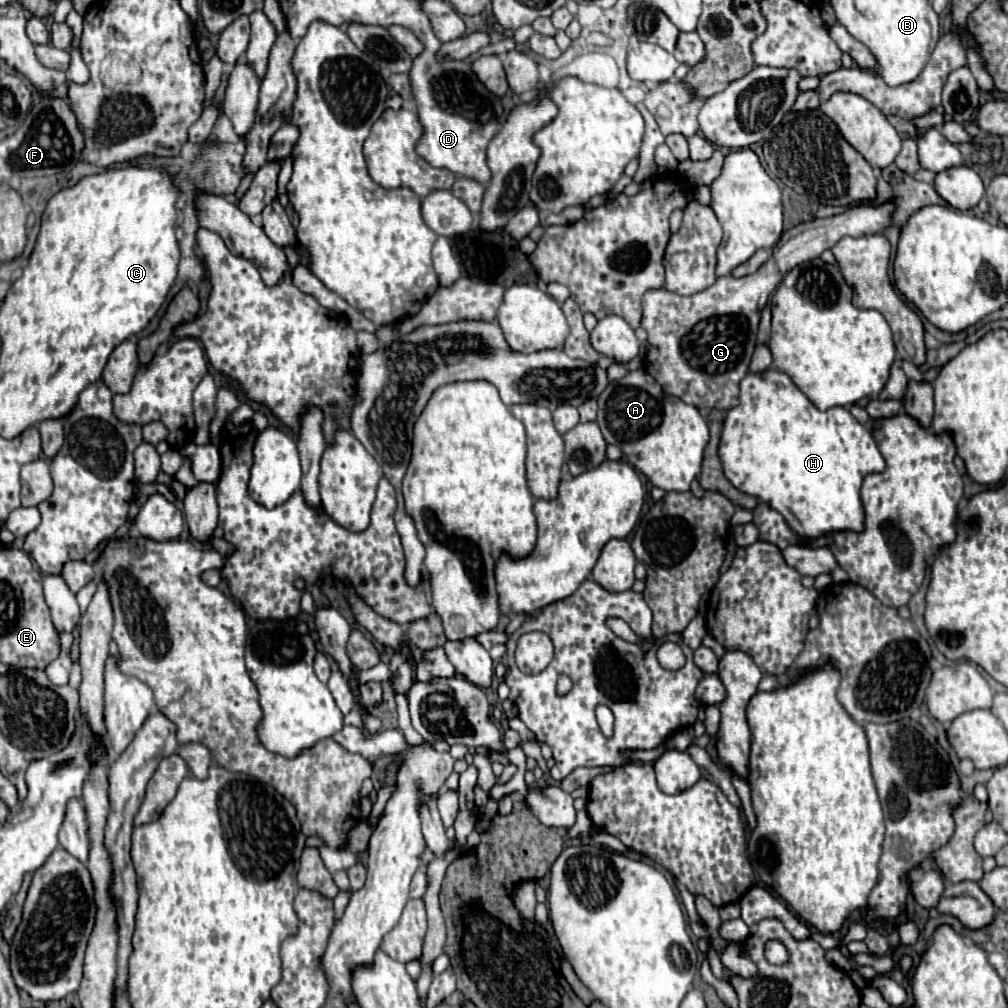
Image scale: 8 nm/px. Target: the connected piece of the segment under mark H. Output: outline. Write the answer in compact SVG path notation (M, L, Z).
M772 368L762 374L748 374L740 382L740 404L730 408L724 420L720 460L726 478L734 488L768 502L770 508L784 516L788 528L802 538L820 538L822 534L830 532L862 532L862 480L868 474L884 470L884 458L872 438L870 428L862 426L842 406L824 412L818 410L784 372Z

